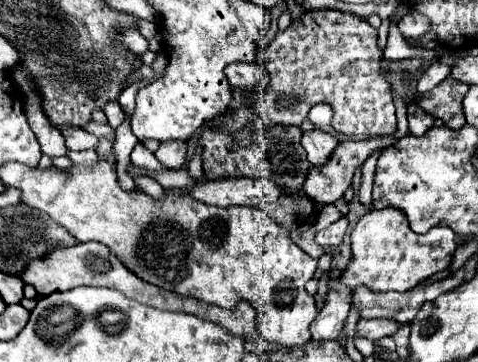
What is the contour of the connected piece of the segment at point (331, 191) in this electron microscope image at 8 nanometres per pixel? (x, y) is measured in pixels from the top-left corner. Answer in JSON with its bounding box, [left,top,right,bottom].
[303,137,393,203]

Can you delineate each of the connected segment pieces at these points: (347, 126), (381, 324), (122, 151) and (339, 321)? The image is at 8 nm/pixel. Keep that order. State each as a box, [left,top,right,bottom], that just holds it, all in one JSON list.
[[231,9,397,145],[355,319,399,341],[115,115,139,189],[311,277,351,341]]

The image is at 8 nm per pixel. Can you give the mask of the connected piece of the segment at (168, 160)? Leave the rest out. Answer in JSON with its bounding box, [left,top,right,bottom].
[155,139,187,169]

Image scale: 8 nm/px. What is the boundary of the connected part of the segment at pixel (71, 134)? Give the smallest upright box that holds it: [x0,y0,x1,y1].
[61,127,97,151]

